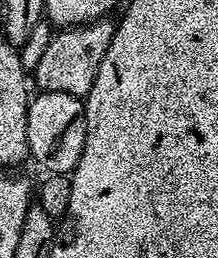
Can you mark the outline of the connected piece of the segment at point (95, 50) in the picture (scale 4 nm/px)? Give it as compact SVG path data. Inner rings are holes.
M103 18L91 24L55 31L40 62L36 62L36 70L32 73L33 83L35 80L43 92L63 92L79 98L86 97L92 90L92 82L96 82L96 70L100 70L100 62L108 50L108 42L112 42L115 27L113 19Z

